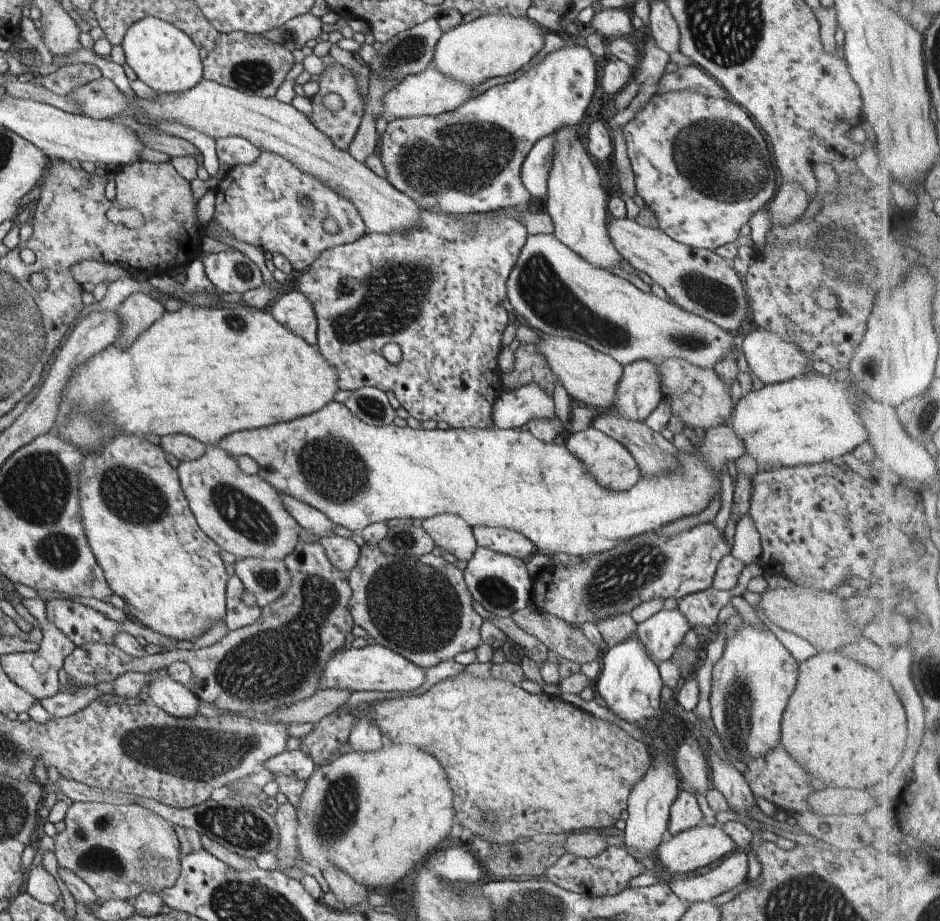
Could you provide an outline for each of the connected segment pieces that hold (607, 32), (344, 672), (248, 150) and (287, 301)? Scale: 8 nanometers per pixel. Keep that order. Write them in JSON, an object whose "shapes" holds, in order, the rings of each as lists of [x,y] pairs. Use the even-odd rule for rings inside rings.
{"shapes":[[[[622,7],[619,9],[607,8],[594,13],[589,24],[605,41],[627,37],[633,28],[630,14],[622,10]]],[[[374,643],[364,648],[354,648],[347,646],[338,649],[331,655],[326,662],[318,683],[318,690],[324,689],[342,689],[350,691],[370,692],[410,692],[410,690],[420,688],[424,682],[426,670],[416,666],[401,654],[394,652],[391,648]]],[[[224,137],[213,141],[217,152],[219,164],[227,164],[230,168],[237,167],[238,165],[252,165],[256,163],[261,154],[261,150],[256,148],[252,142],[247,141],[242,137]]],[[[296,290],[280,294],[269,305],[269,309],[282,326],[302,337],[308,344],[317,344],[317,318],[307,296]]]]}

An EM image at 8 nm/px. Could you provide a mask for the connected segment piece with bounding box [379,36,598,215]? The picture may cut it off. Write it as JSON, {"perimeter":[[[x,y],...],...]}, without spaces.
{"perimeter":[[[566,36],[566,39],[567,46],[564,49],[546,55],[540,63],[536,64],[534,68],[530,68],[526,74],[520,74],[520,76],[516,76],[515,80],[510,80],[510,82],[504,82],[504,84],[498,84],[489,88],[484,93],[462,103],[460,107],[456,107],[454,110],[440,113],[436,116],[424,115],[422,117],[408,117],[407,119],[390,119],[385,132],[382,133],[379,156],[386,169],[388,182],[392,184],[393,188],[396,188],[396,190],[399,190],[402,194],[409,196],[414,202],[417,202],[420,207],[432,207],[432,211],[441,211],[450,215],[486,213],[497,211],[498,209],[505,210],[510,206],[522,208],[522,210],[528,208],[528,204],[532,202],[533,198],[521,179],[521,166],[525,161],[526,155],[530,152],[534,143],[538,142],[542,137],[550,136],[565,126],[576,127],[578,122],[582,120],[586,108],[588,108],[592,100],[594,90],[596,90],[596,80],[598,78],[598,74],[596,74],[596,57],[588,47],[579,46],[576,38]]]}

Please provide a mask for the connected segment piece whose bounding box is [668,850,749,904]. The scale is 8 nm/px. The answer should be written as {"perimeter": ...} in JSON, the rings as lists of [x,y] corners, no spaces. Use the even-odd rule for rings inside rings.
{"perimeter":[[[742,850],[728,854],[718,866],[700,876],[676,876],[668,884],[686,904],[711,901],[728,890],[747,881],[748,856]]]}

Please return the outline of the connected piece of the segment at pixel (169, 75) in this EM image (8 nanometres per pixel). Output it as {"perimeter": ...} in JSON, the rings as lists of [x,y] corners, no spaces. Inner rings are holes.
{"perimeter":[[[144,17],[134,22],[126,31],[121,46],[125,62],[142,80],[157,93],[177,93],[196,86],[203,78],[203,64],[199,48],[176,25],[156,17]]]}

